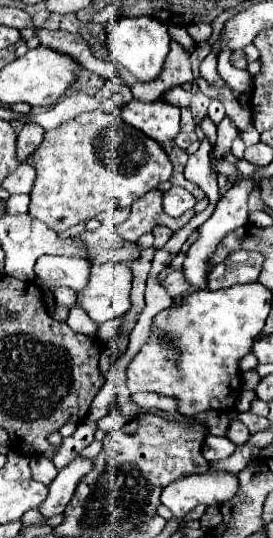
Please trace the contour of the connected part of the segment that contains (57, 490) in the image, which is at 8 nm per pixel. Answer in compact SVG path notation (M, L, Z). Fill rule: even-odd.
M76 457L74 461L70 461L70 465L66 465L64 469L58 471L56 479L50 483L50 493L44 501L44 505L40 507L42 511L42 521L46 517L52 517L52 515L60 515L64 511L64 507L68 505L68 501L72 499L74 495L74 489L76 485L80 483L80 479L92 471L92 465L94 461L88 459L88 457Z

